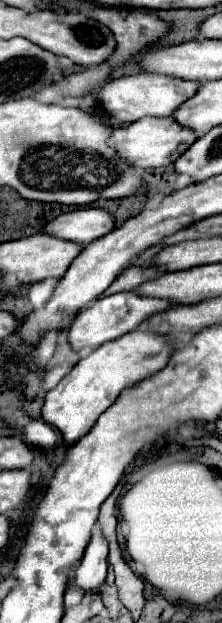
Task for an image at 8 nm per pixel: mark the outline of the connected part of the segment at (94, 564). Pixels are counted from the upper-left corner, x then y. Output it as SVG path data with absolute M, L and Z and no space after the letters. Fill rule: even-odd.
M98 533L92 537L80 567L76 569L74 583L82 587L84 591L98 591L98 587L106 581L106 571L108 571L108 543L106 539Z

